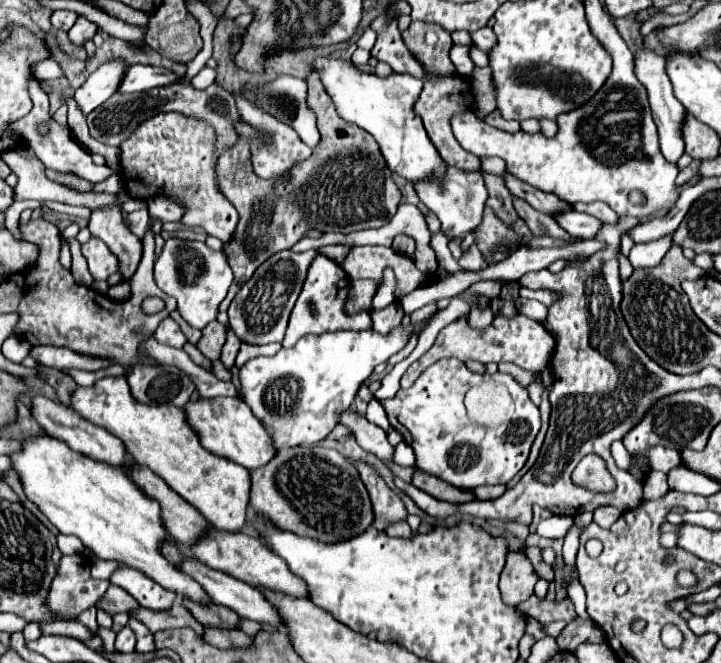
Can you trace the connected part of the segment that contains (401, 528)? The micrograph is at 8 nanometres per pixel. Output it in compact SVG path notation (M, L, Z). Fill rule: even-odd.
M399 521L391 524L387 528L387 535L390 537L400 537L403 539L411 539L415 534L406 521Z

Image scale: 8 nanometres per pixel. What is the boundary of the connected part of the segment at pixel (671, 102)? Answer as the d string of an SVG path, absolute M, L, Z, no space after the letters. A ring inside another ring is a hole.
M643 43L641 49L635 53L635 75L641 81L641 85L647 89L653 119L655 119L655 125L659 129L661 151L663 151L667 161L675 163L685 153L683 151L683 139L681 139L681 125L683 125L683 119L685 119L685 107L673 95L673 87L671 87L669 77L665 73L665 59L661 55L657 55L653 49L647 49L645 43Z

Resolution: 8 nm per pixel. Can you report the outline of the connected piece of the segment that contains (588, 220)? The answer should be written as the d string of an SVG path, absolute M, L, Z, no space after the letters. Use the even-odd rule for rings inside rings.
M575 209L565 211L565 215L555 215L555 221L569 231L569 235L579 237L579 239L593 239L593 235L597 235L601 221L587 215L587 213L579 213Z

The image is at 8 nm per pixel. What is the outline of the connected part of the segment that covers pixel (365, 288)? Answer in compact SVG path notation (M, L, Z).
M351 281L351 291L347 299L345 311L355 315L361 311L371 309L371 299L377 293L377 283L375 281Z

